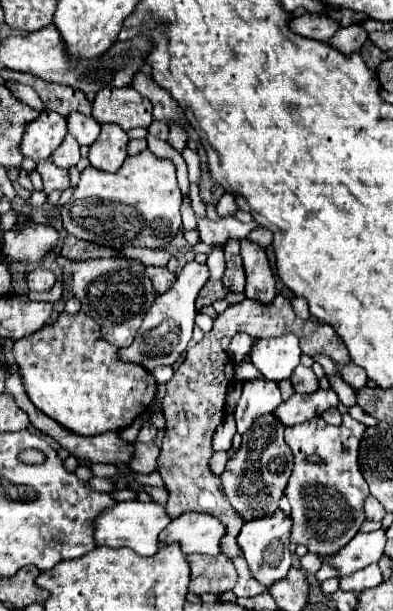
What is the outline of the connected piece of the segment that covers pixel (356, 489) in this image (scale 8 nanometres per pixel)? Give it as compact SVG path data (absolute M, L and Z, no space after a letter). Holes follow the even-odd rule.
M343 414L341 426L329 426L323 418L313 418L303 424L285 428L285 442L293 450L295 468L285 488L291 502L291 542L307 546L317 556L333 556L359 532L365 522L363 502L369 494L367 482L359 470L357 452L365 424ZM317 454L325 464L309 464L305 458Z

